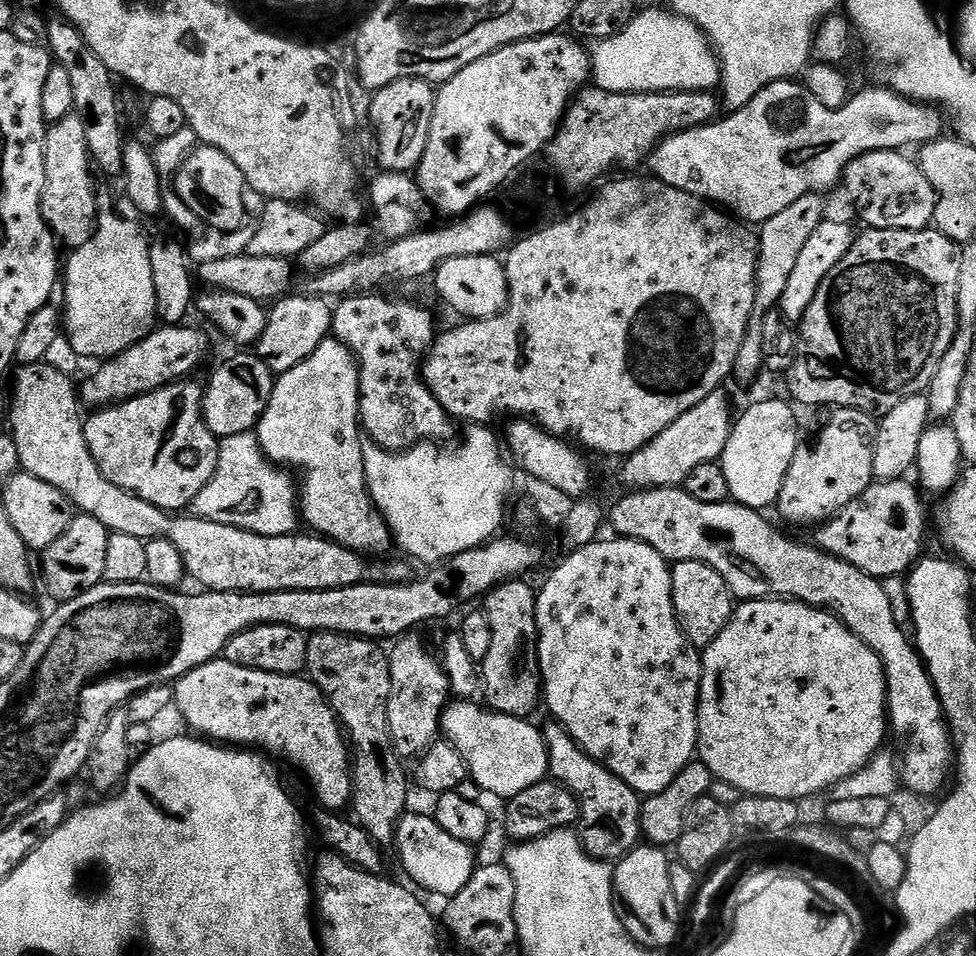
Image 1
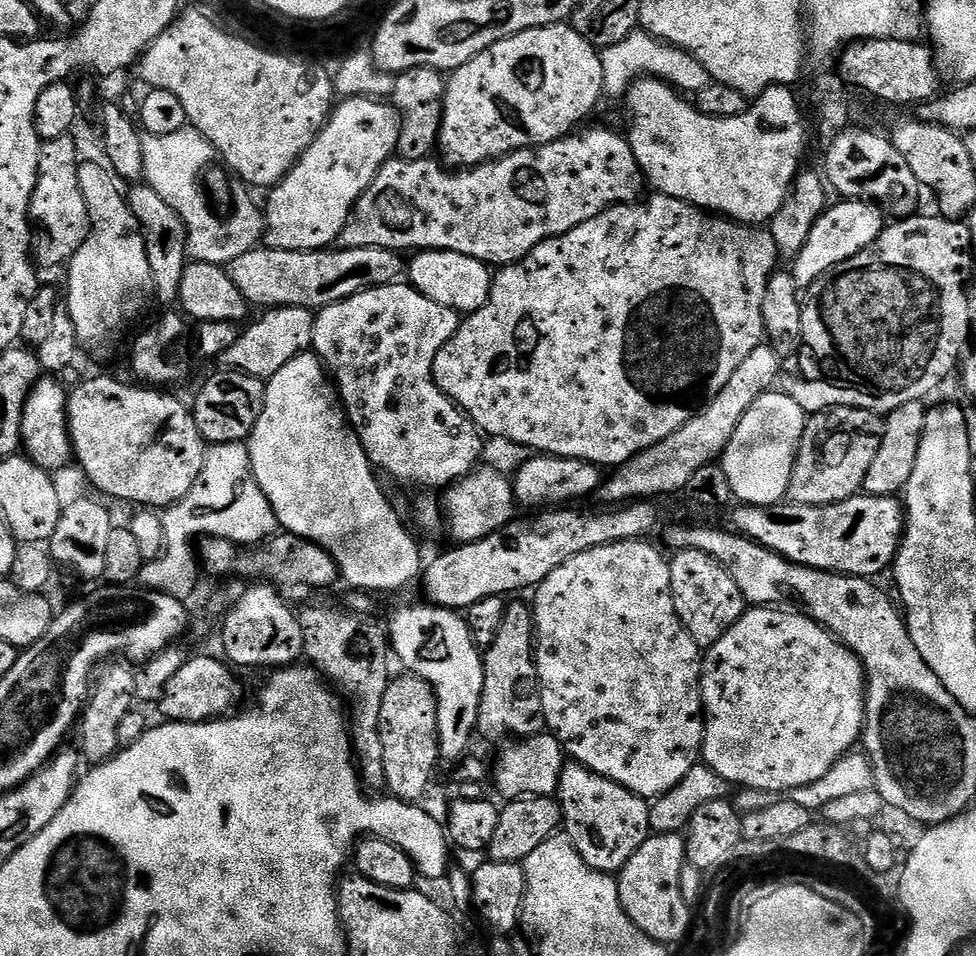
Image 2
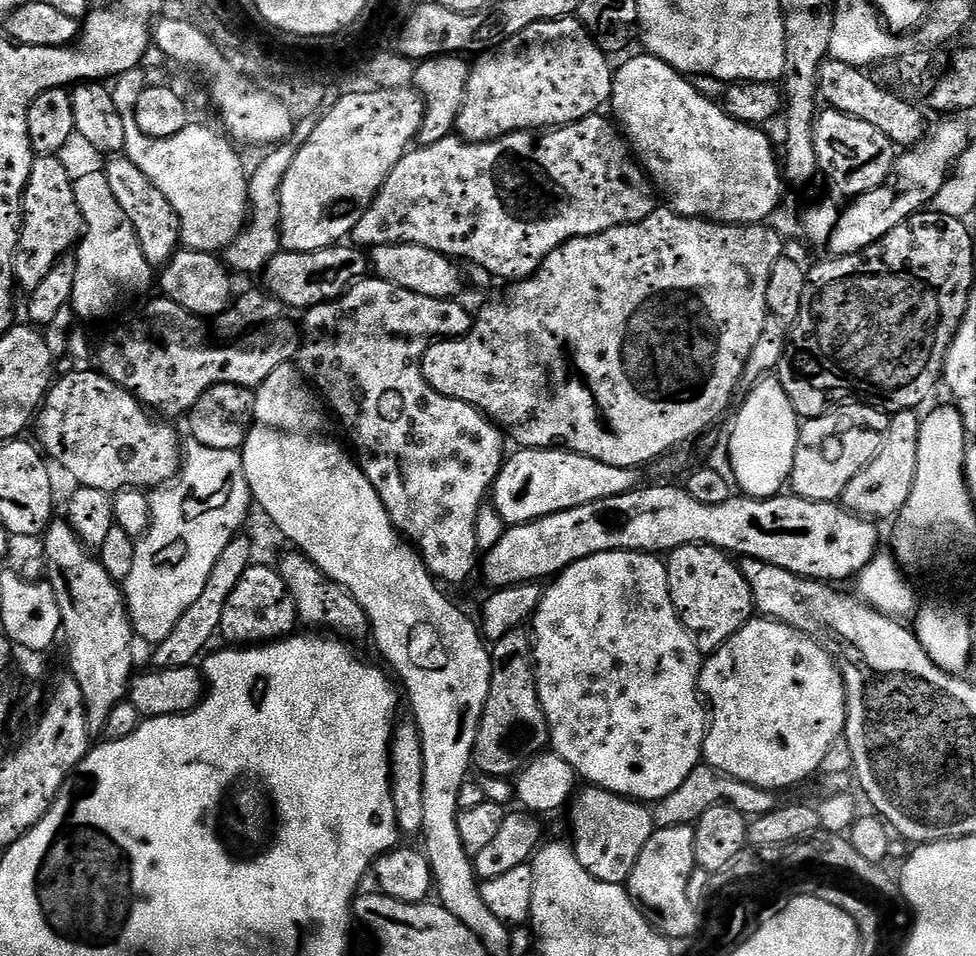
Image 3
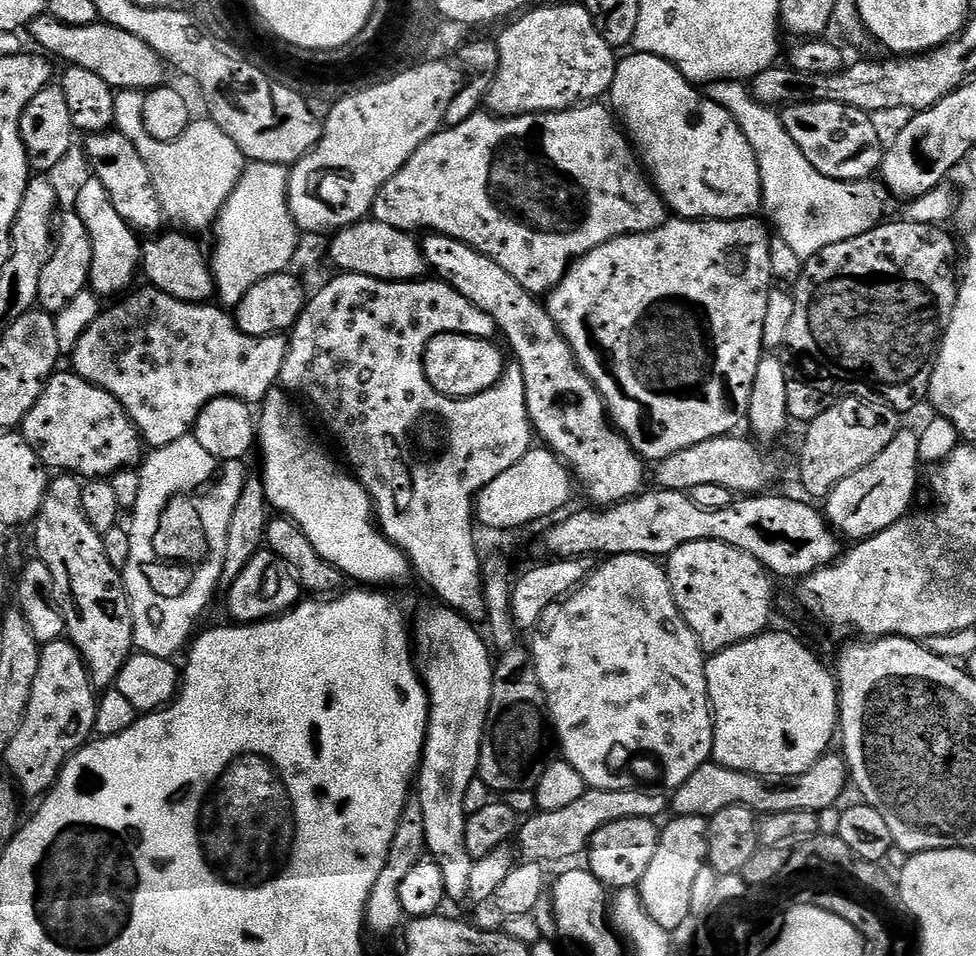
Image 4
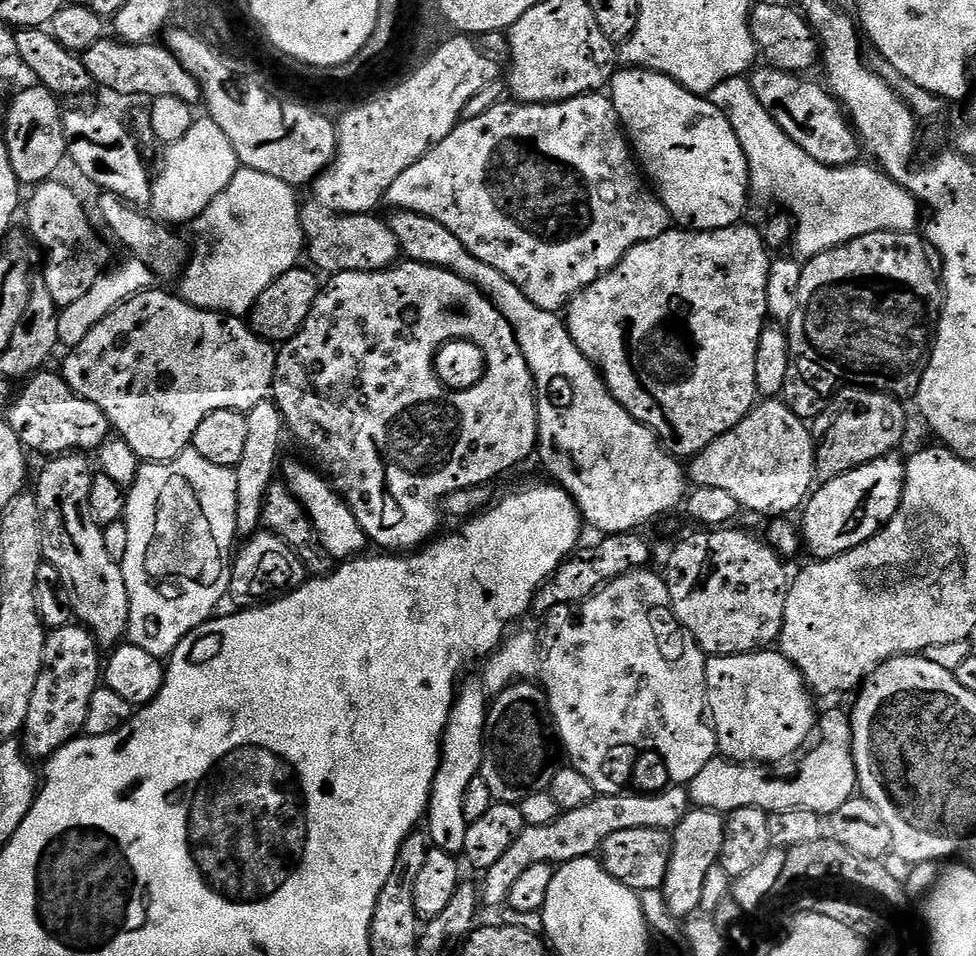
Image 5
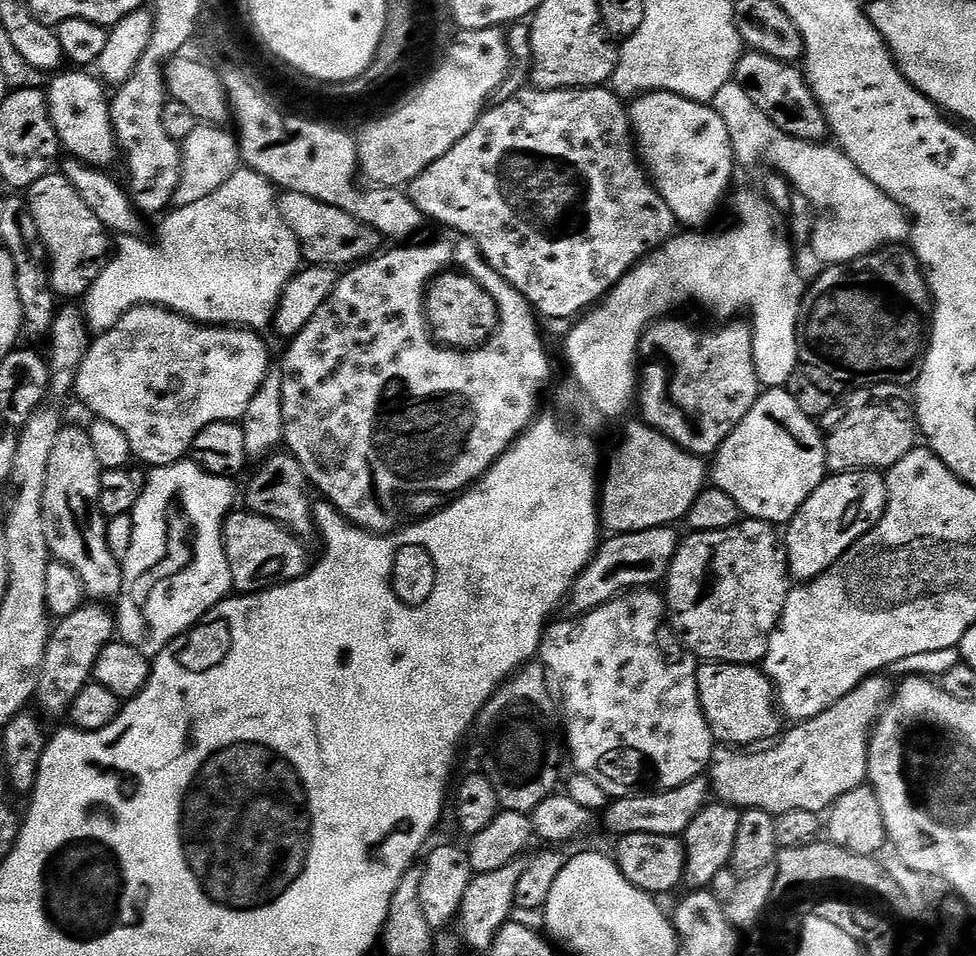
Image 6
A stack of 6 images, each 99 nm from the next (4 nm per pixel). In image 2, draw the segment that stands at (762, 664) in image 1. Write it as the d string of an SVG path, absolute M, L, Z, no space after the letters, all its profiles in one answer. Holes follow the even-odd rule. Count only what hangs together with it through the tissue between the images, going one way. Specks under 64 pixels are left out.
M752 606L744 611L742 618L738 618L738 622L734 622L734 626L730 626L730 630L726 630L726 634L722 634L722 638L718 638L718 642L714 642L714 646L707 649L702 656L702 671L700 674L700 697L704 699L704 751L702 753L703 763L707 764L709 768L713 768L722 778L728 780L729 785L739 786L741 788L753 788L761 792L762 790L772 791L790 791L794 787L808 786L810 783L816 782L822 778L827 771L844 756L848 755L857 747L858 741L861 739L864 730L864 694L866 691L866 673L864 667L860 665L860 657L855 656L854 653L844 644L840 643L827 628L818 623L817 620L811 620L808 615L800 610L785 610L780 606Z

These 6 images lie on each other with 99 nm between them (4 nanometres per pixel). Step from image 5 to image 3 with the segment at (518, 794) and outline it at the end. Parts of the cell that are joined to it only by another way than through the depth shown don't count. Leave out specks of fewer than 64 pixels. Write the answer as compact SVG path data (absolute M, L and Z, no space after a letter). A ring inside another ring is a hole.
M517 630L506 634L506 638L491 645L492 677L490 694L486 698L484 713L480 719L480 729L476 739L474 764L485 776L515 777L524 771L535 756L541 755L549 747L548 719L544 717L542 702L536 689L536 665L534 663L534 640L527 631Z

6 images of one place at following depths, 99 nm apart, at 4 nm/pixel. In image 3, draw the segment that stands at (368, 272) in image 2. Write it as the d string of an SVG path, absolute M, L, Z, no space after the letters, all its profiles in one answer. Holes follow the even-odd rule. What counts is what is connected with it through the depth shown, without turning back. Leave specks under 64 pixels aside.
M341 242L334 248L323 248L313 252L279 251L262 269L263 287L279 298L285 309L300 308L307 310L336 300L343 296L358 280L365 279L370 272L370 260L364 256L359 247L347 248L347 243Z

